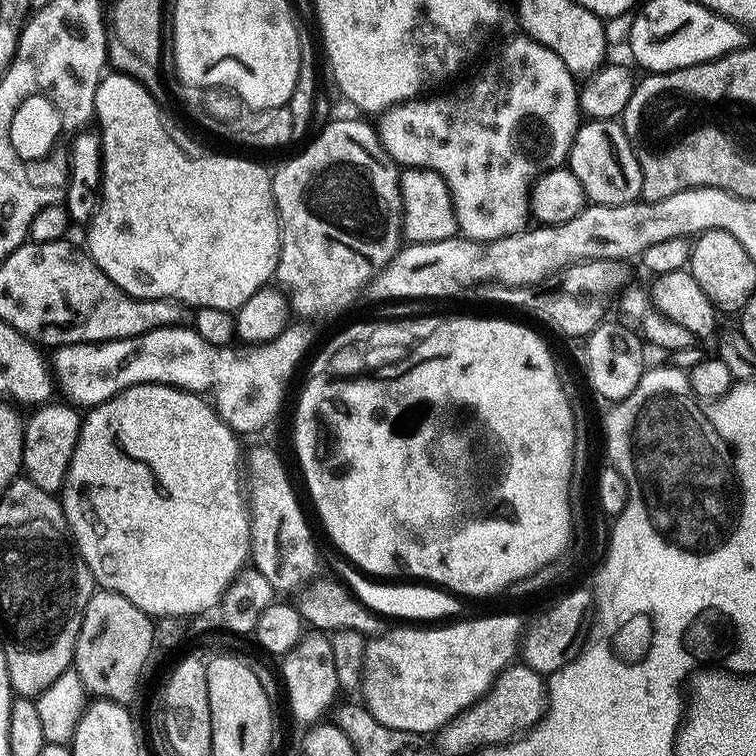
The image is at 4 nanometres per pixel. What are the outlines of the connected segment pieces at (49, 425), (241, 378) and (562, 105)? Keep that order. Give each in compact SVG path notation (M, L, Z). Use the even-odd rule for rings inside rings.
M49 402L35 409L32 417L27 417L24 426L24 466L23 475L34 486L44 492L59 493L64 487L64 479L70 466L70 458L74 458L74 446L80 433L81 413L71 403L56 404Z
M173 326L155 328L141 336L125 340L105 340L90 344L64 344L55 349L50 364L54 369L54 378L68 396L73 405L95 406L106 402L122 390L139 384L169 384L171 388L183 388L186 392L203 394L223 420L231 426L233 432L256 432L264 428L280 412L284 404L284 395L288 392L288 383L304 355L307 357L308 336L300 328L285 327L267 344L240 346L235 352L232 346L211 345L204 341L192 326Z
M523 34L517 36L517 40L510 41L501 50L497 60L492 60L485 66L484 73L465 92L456 92L453 96L432 94L427 98L407 100L403 104L396 104L395 107L379 117L380 140L384 144L384 149L392 155L392 159L396 161L397 165L404 168L425 168L442 174L442 178L452 194L452 201L459 222L459 231L470 240L497 240L515 232L525 231L526 225L529 223L527 220L530 220L530 187L532 181L540 173L548 172L551 168L559 168L567 161L568 152L572 148L576 132L582 123L582 113L578 101L578 80L570 70L566 70L566 62L562 62L562 58L558 58L558 54L554 54L554 50L546 50L546 46L528 39Z

